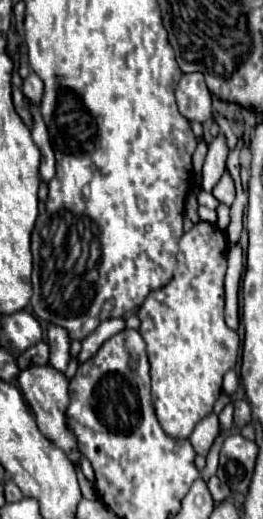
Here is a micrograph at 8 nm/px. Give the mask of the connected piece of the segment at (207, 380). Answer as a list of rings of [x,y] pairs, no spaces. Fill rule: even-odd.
[[[199,222],[179,240],[177,254],[177,270],[173,280],[147,296],[143,306],[139,308],[141,318],[141,336],[147,342],[147,354],[151,362],[151,394],[157,418],[167,432],[167,436],[183,440],[189,438],[193,428],[213,412],[213,406],[221,394],[223,376],[237,362],[239,336],[225,324],[223,318],[223,278],[227,268],[227,252],[229,242],[227,236],[219,232],[217,226]]]

